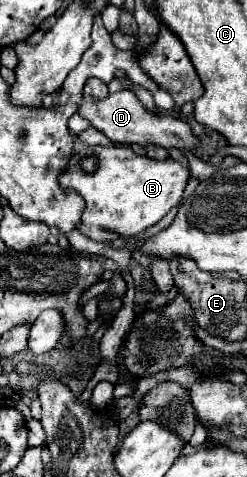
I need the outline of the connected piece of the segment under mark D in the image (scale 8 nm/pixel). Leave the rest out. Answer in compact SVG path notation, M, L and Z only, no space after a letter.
M120 90L114 94L108 94L102 100L82 96L78 114L86 118L96 130L106 134L112 142L136 142L136 144L160 144L164 148L190 148L194 150L198 146L198 138L192 136L190 126L182 118L174 118L172 114L150 114L136 94L132 90Z

